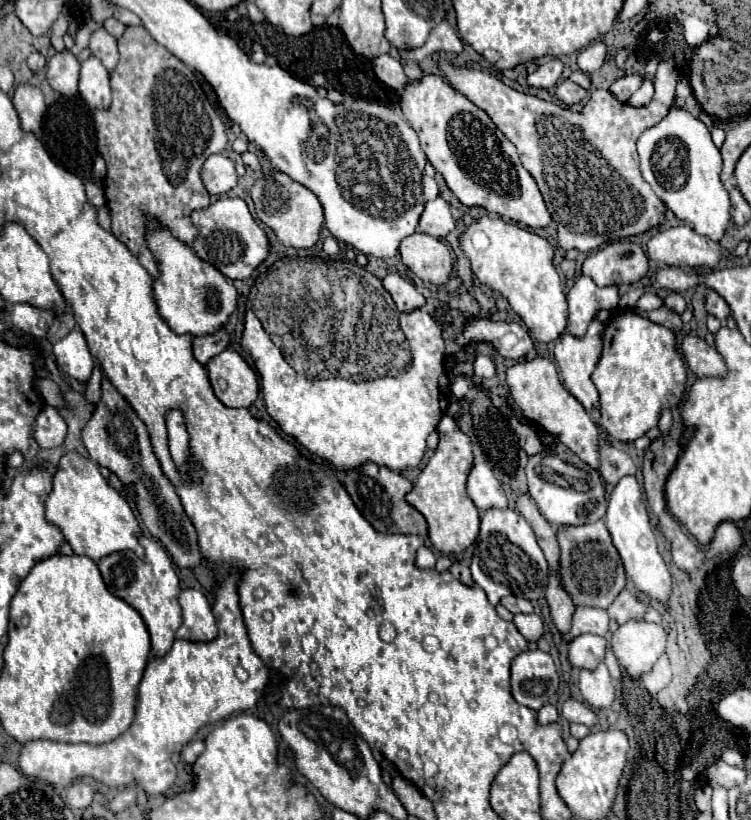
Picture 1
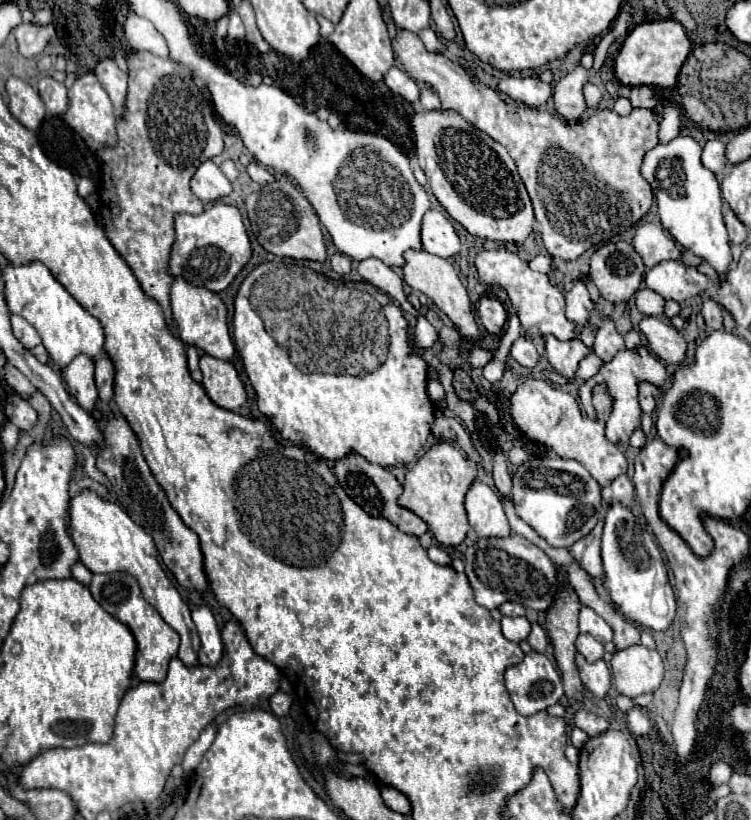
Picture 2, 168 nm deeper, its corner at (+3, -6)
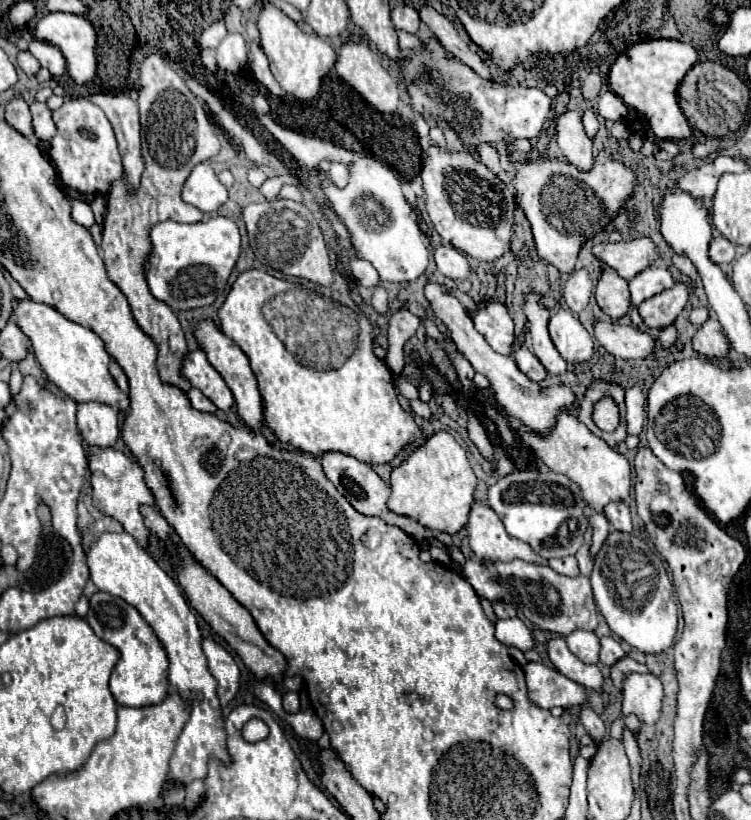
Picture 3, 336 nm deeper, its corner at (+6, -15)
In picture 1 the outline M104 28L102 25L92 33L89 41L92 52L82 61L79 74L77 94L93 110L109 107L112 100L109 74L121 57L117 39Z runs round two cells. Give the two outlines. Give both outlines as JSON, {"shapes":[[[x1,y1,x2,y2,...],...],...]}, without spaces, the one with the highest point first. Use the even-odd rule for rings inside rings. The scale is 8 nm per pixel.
{"shapes":[[[102,25,92,33,89,49,92,51,91,55,98,57,110,73,121,57,121,54,118,55,118,49,121,49,121,47,117,44,117,39,104,28]],[[90,55,82,61,77,94,90,109,109,107,112,100,109,74,95,55]]]}

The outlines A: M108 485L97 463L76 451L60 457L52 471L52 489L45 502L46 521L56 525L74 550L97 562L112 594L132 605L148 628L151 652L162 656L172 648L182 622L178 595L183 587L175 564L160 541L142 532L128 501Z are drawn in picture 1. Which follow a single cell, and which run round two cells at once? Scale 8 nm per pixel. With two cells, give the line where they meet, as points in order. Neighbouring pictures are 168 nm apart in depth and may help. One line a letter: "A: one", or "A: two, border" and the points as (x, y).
A: two, border (142, 534), (138, 537), (144, 552), (142, 557), (127, 549), (107, 554), (97, 562)

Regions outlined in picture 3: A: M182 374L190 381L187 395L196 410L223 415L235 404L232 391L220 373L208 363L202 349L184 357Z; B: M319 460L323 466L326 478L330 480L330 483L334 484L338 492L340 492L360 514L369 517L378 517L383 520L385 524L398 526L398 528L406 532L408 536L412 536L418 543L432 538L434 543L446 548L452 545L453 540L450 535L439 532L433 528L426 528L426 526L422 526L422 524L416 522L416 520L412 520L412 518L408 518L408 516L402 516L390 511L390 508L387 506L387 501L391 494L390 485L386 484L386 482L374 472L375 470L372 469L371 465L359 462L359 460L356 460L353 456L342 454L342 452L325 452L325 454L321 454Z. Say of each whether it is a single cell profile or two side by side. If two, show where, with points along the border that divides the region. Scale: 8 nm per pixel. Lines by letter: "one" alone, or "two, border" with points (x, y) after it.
A: two, border (191, 387), (194, 386), (220, 413)
B: one

